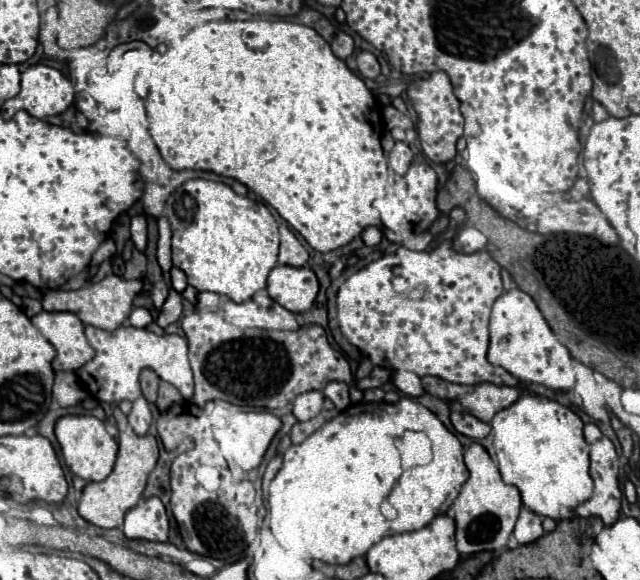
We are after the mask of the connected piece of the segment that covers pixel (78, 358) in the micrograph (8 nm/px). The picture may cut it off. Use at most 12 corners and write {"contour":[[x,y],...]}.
{"contour":[[72,312],[32,324],[56,348],[52,368],[76,372],[94,356]]}

